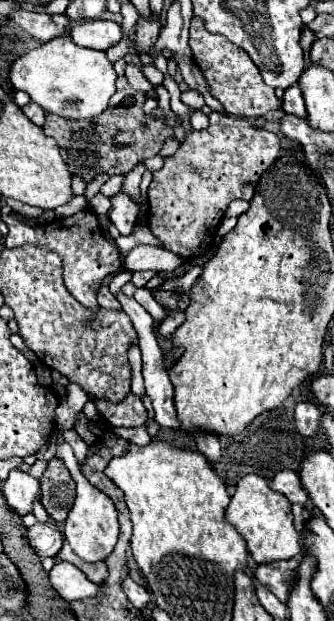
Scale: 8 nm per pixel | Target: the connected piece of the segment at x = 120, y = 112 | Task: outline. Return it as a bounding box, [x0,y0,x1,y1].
[43,78,175,184]

